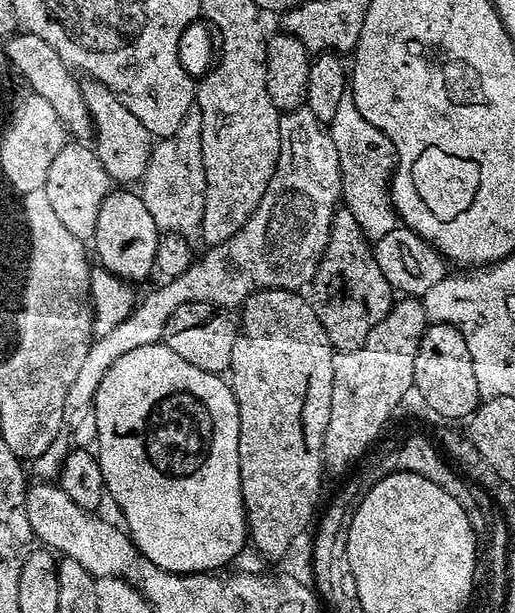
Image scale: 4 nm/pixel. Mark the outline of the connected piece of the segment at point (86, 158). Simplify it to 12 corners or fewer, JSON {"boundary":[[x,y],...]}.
{"boundary":[[89,145],[56,152],[42,190],[60,224],[94,236],[112,180]]}

